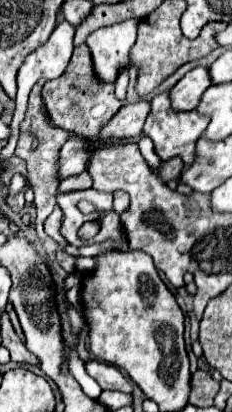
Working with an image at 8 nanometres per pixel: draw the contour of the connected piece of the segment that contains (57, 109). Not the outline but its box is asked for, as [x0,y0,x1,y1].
[42,47,122,139]

